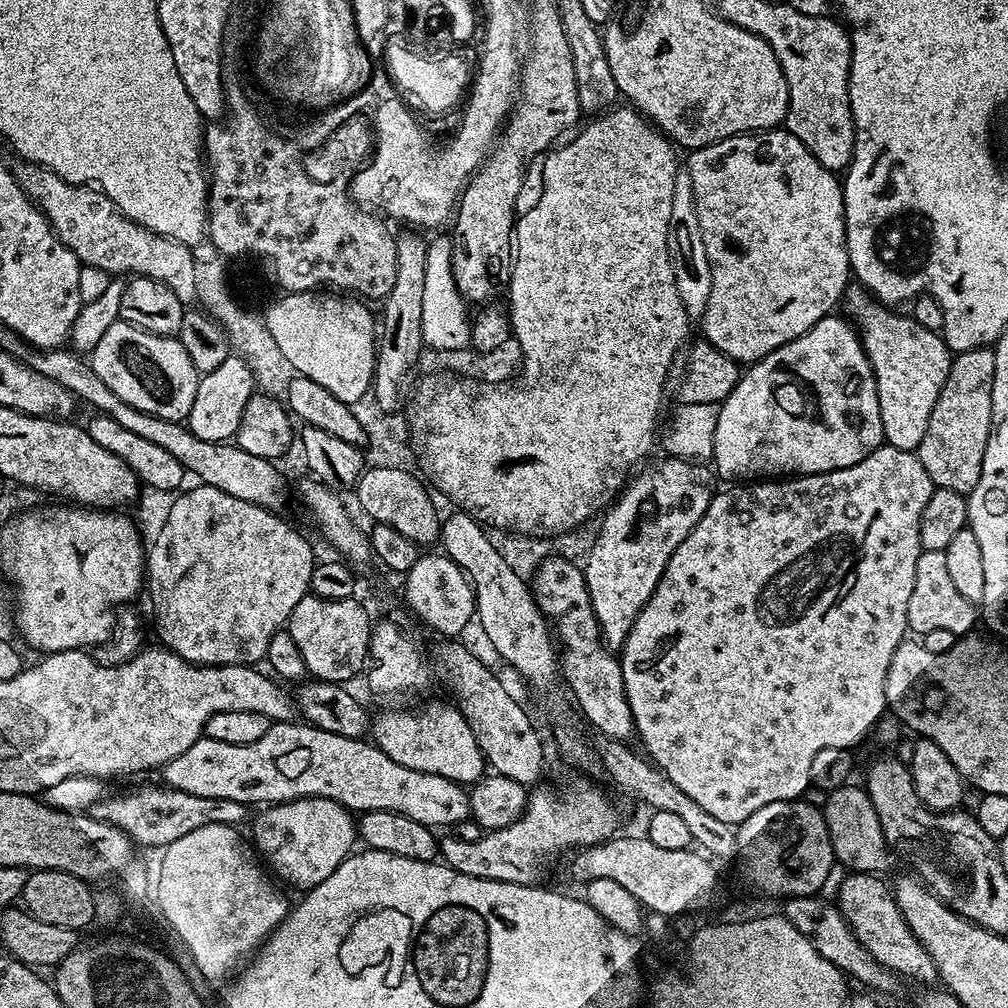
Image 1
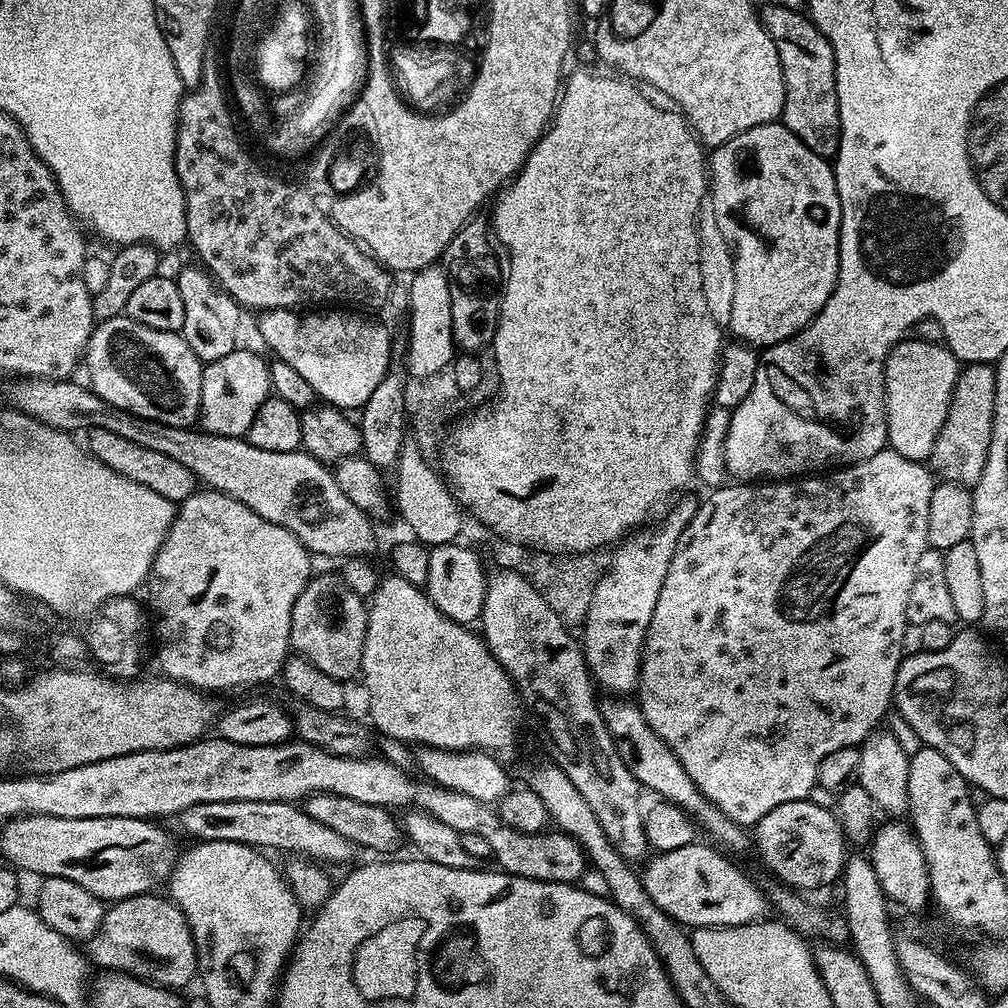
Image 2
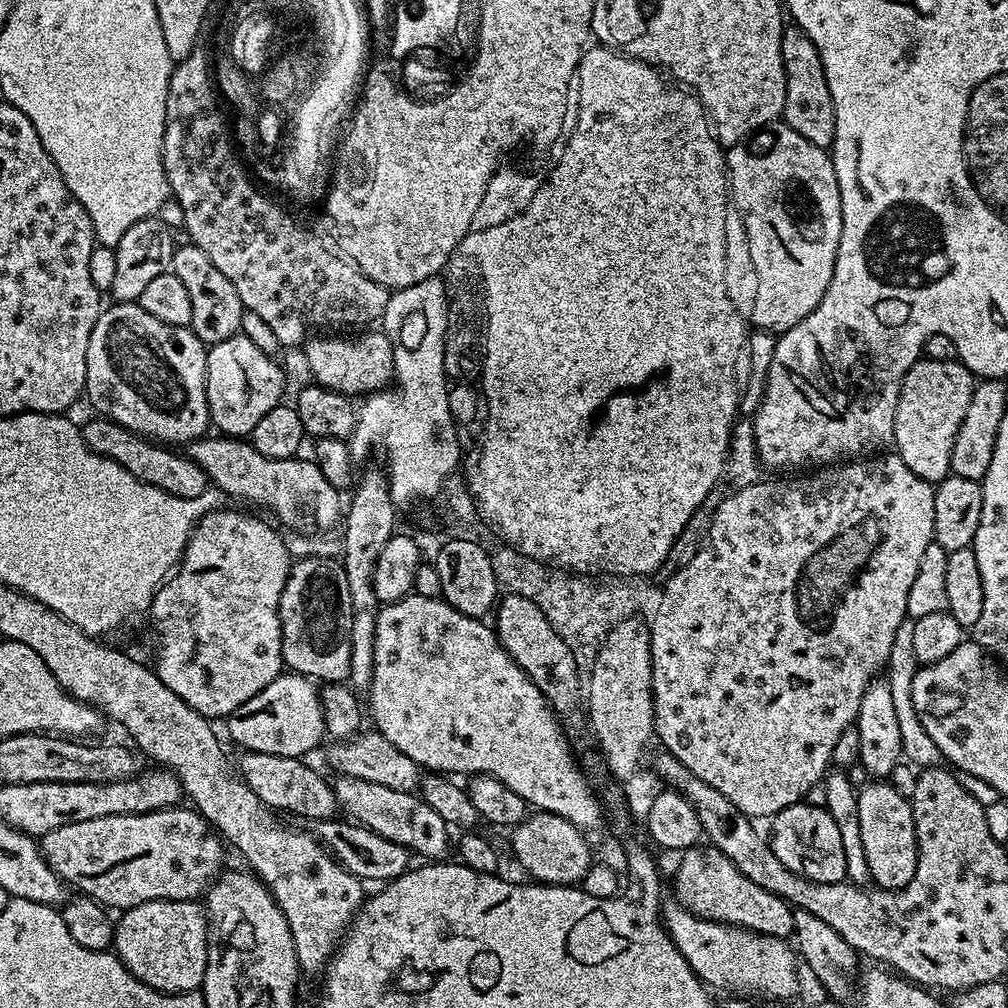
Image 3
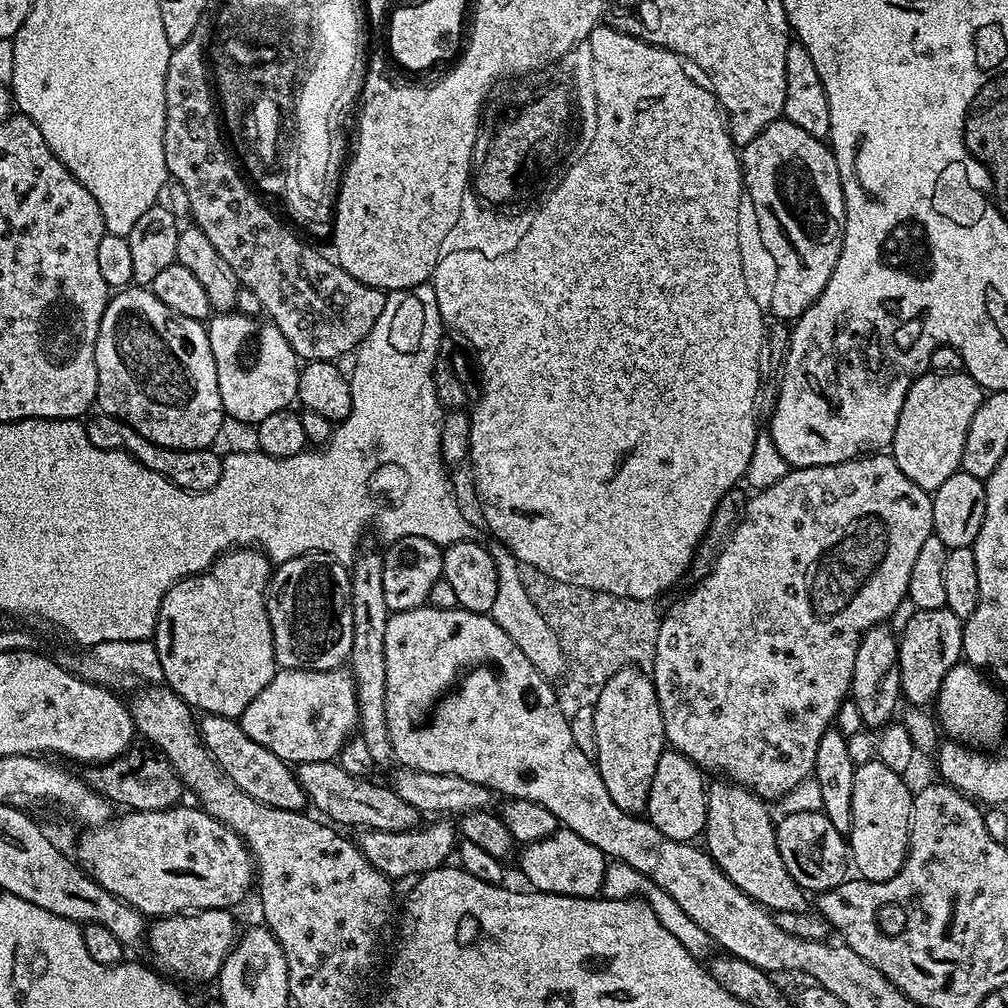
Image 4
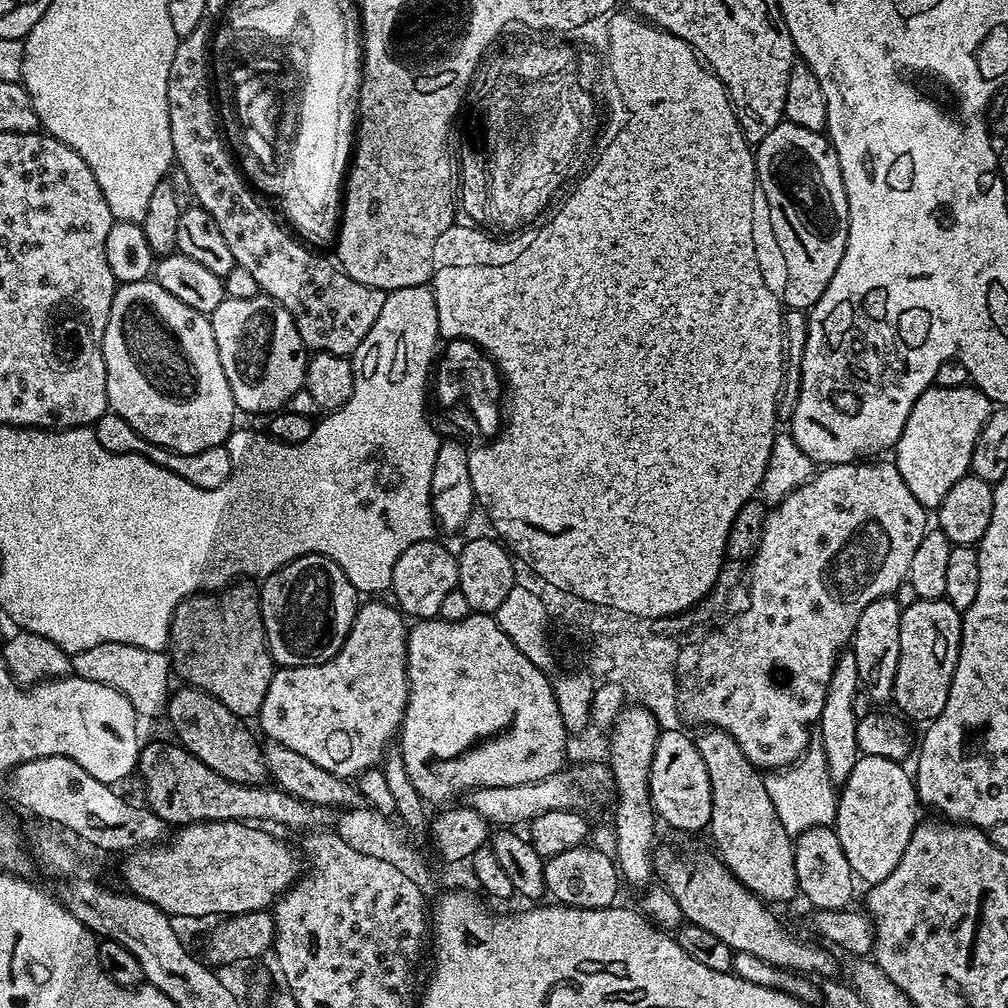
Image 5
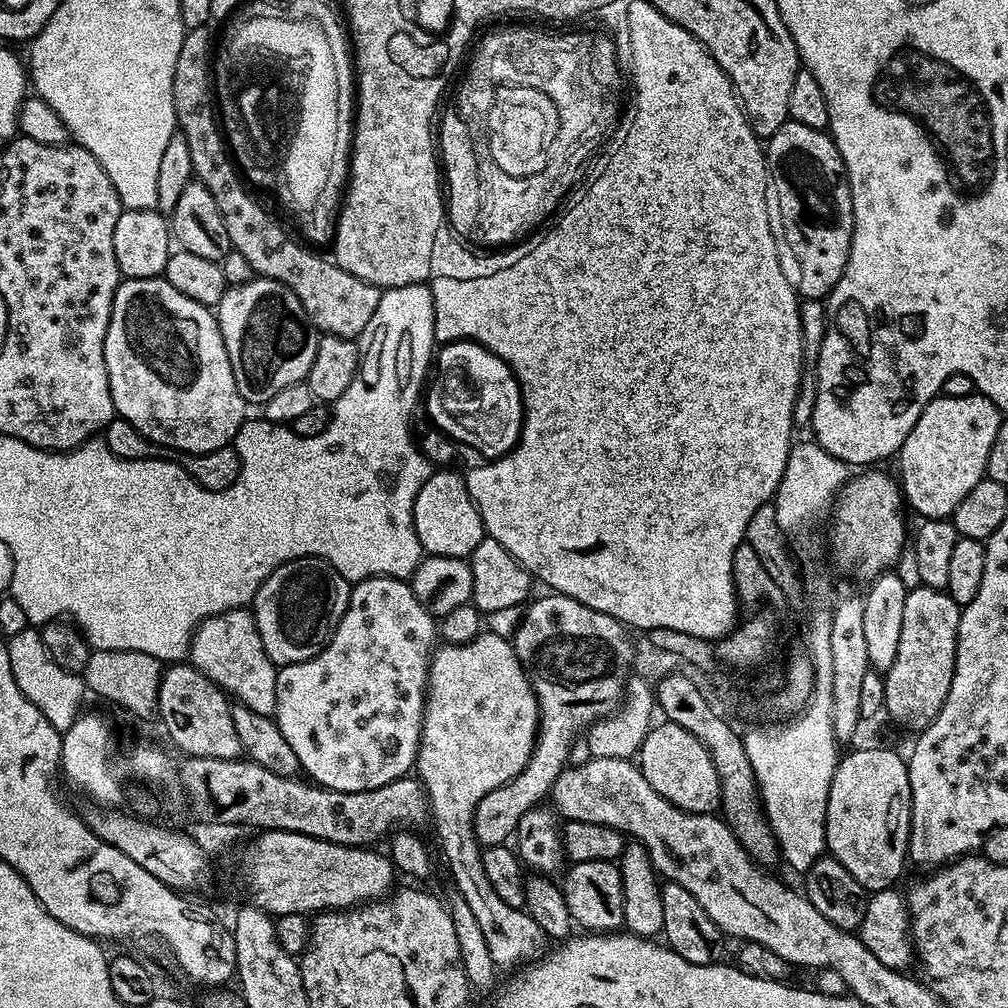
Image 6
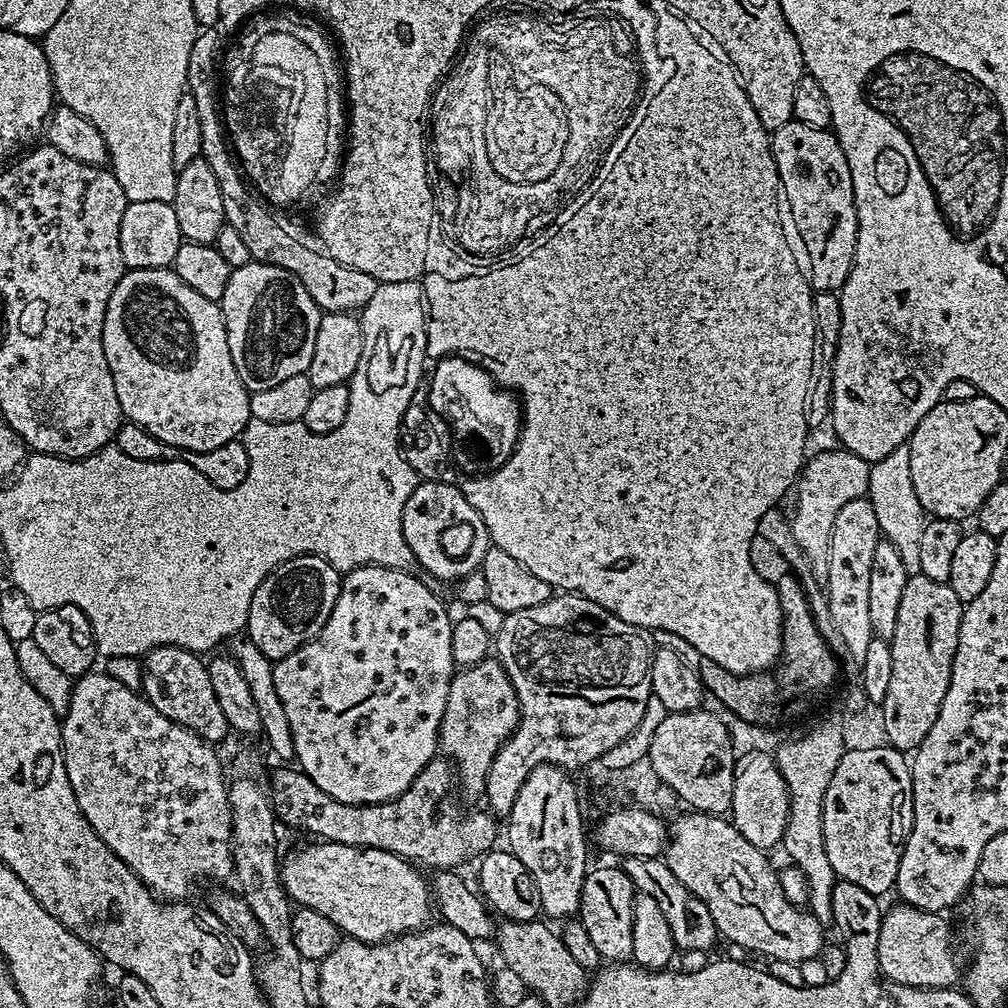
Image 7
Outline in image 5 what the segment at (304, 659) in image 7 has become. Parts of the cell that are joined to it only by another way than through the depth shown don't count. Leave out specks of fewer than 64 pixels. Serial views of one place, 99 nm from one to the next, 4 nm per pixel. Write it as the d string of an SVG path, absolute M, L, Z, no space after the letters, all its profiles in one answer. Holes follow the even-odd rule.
M383 599L369 600L372 600L369 604L361 603L357 607L350 634L342 650L338 650L334 658L318 666L277 667L273 671L266 698L262 698L258 713L260 728L268 735L267 739L271 743L290 746L290 750L310 758L314 766L322 766L322 770L345 778L355 778L383 761L384 753L400 731L408 701L406 646L409 625L406 623L406 617L391 603L383 604L380 601Z

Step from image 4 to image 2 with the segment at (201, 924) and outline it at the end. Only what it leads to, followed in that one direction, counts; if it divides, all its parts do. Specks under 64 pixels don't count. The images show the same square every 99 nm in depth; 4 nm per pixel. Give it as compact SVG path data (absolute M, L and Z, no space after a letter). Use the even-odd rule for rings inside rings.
M160 894L131 896L109 903L102 926L86 941L86 956L97 964L97 969L127 972L159 987L181 990L198 976L196 943L179 906L156 895Z

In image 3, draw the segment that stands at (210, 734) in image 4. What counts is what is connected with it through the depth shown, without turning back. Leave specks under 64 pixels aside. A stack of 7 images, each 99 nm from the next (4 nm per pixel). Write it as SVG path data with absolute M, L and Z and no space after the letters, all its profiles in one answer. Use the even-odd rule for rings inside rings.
M241 751L238 760L238 775L267 808L277 813L293 812L296 816L305 816L311 822L331 820L337 815L336 789L328 784L300 758L282 758L274 754L258 754Z

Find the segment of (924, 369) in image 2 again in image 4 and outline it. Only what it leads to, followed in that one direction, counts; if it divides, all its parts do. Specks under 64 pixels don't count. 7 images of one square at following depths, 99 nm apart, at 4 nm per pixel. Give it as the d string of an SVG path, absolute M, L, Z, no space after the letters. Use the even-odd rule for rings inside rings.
M929 370L918 377L910 390L906 390L890 445L890 455L898 462L898 470L930 494L942 486L950 474L959 472L966 430L970 430L974 410L978 410L985 395L985 389L967 371L938 374Z

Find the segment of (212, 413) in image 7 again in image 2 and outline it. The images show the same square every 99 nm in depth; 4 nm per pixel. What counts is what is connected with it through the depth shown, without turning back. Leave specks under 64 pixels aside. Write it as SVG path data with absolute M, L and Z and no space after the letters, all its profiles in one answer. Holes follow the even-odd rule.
M121 314L109 320L101 320L93 327L86 349L86 364L87 360L89 380L87 383L107 404L133 412L142 418L166 422L166 426L191 428L197 423L204 370L202 361L196 357L194 350L190 350L183 335L142 326L129 316Z

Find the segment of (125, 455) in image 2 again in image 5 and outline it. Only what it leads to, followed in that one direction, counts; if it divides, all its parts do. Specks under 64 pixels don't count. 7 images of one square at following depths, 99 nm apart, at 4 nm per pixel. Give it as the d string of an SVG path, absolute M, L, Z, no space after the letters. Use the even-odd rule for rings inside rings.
M111 410L102 413L97 418L94 431L102 450L110 450L114 454L138 454L142 458L178 474L178 478L186 478L186 482L190 482L202 490L214 490L218 486L222 486L222 482L226 482L226 478L230 478L232 463L228 449L224 444L214 446L210 450L202 450L198 454L175 452L169 448L151 444L149 440L137 434L134 426L130 426L130 422L126 422L118 413Z

